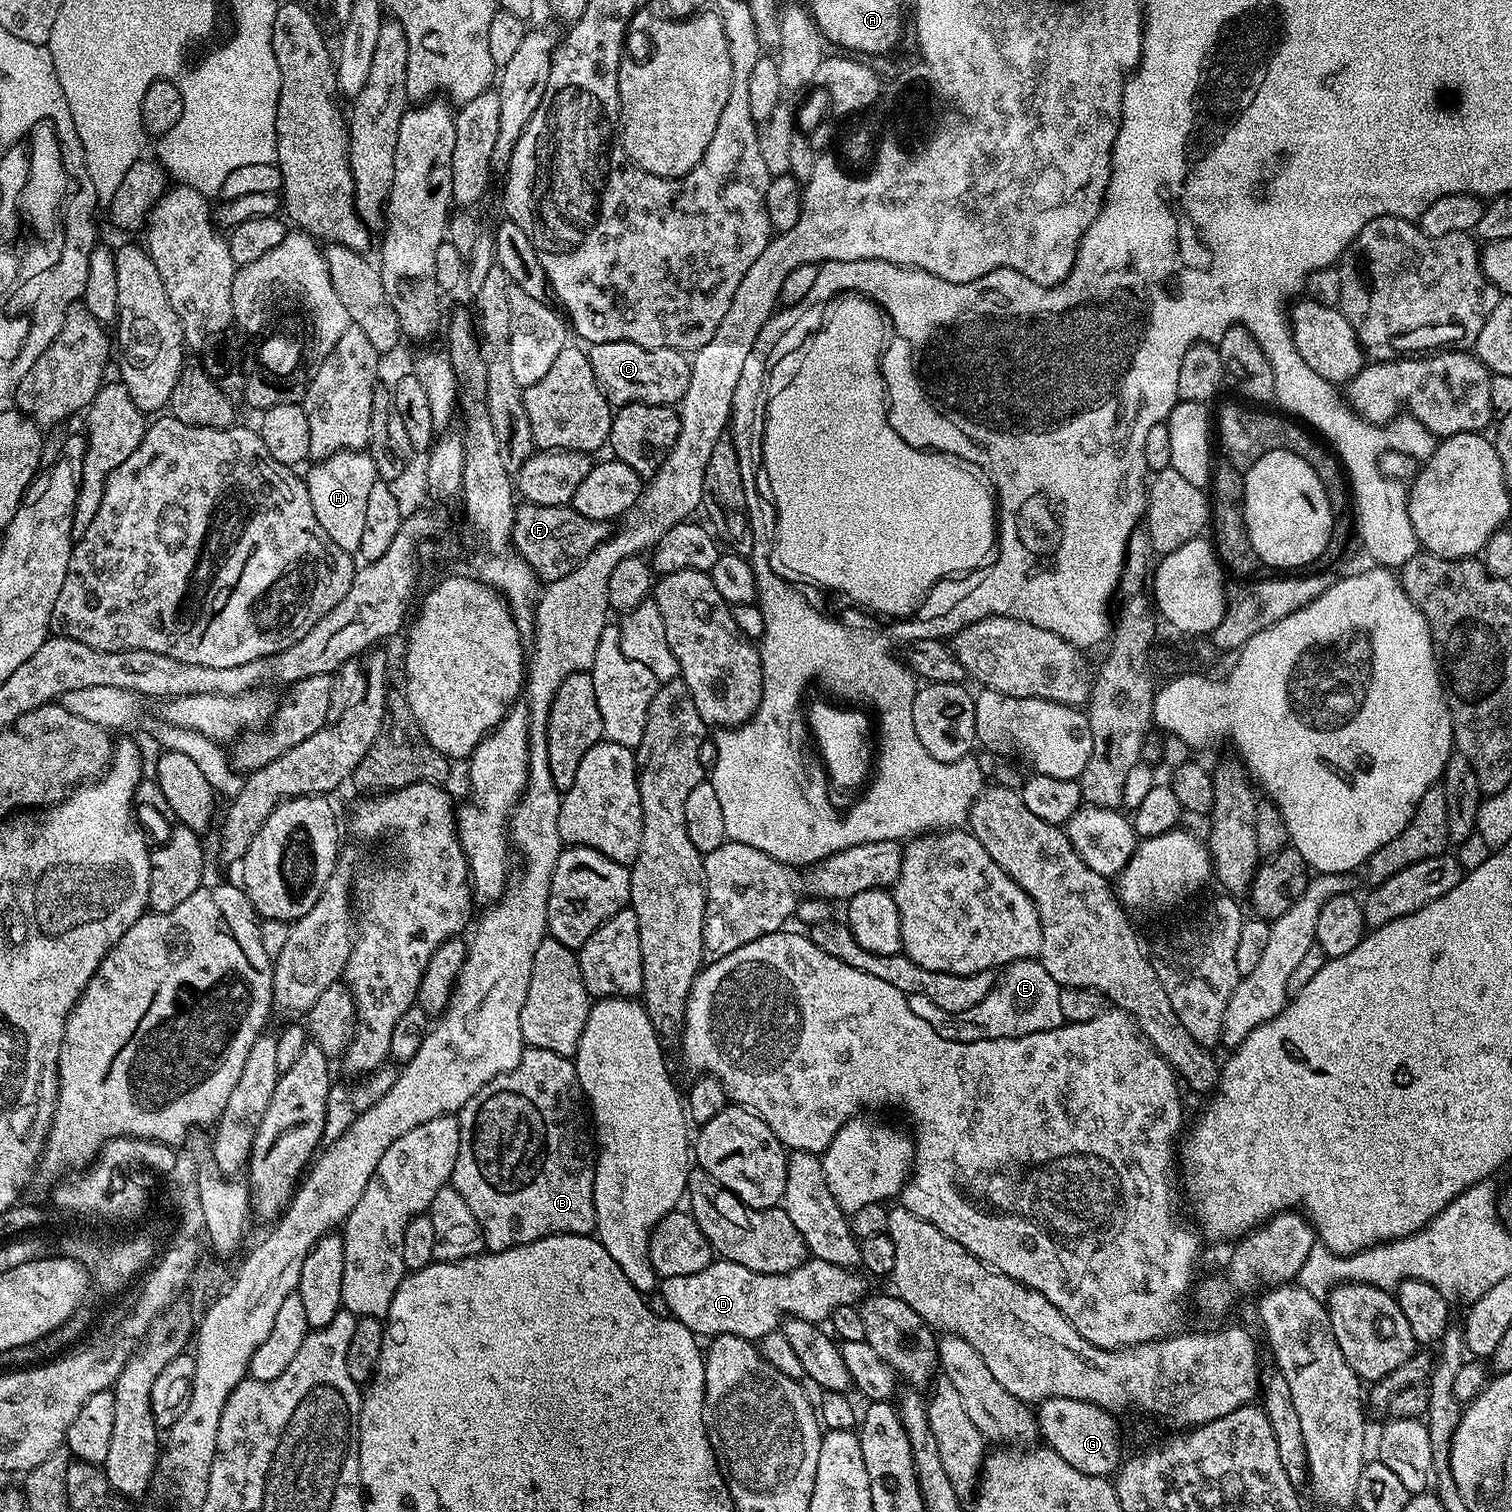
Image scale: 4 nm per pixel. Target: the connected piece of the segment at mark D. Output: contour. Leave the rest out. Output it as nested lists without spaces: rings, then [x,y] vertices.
[[[716,1258],[706,1270],[698,1270],[698,1274],[663,1277],[658,1284],[658,1296],[664,1299],[669,1308],[665,1309],[672,1319],[682,1322],[682,1326],[695,1332],[697,1337],[734,1334],[759,1342],[766,1334],[777,1331],[785,1318],[820,1324],[827,1321],[838,1306],[859,1305],[869,1291],[867,1282],[859,1271],[815,1258],[805,1260],[786,1274],[762,1274],[738,1262]]]

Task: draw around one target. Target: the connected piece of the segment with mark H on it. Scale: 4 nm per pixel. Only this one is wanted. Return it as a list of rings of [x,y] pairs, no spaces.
[[[367,451],[335,452],[324,460],[315,461],[306,475],[310,506],[318,518],[318,526],[342,550],[350,554],[359,553],[362,546],[362,529],[366,527],[366,498],[377,480],[376,467]]]

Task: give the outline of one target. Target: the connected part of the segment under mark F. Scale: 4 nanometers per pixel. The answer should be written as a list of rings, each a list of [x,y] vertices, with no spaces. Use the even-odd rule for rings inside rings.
[[[521,503],[516,510],[511,545],[516,555],[536,572],[541,581],[551,582],[570,574],[610,535],[606,520],[591,520],[578,514],[571,506],[538,506]]]

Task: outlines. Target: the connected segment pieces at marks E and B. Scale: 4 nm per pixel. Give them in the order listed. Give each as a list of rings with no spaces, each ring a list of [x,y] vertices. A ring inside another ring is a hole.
[[[1039,959],[1016,960],[1007,965],[999,973],[996,987],[978,1002],[978,1006],[970,1006],[962,1014],[950,1014],[942,1010],[942,1006],[934,1006],[930,998],[922,998],[922,994],[908,997],[910,1010],[922,1018],[922,1022],[930,1022],[938,1034],[947,1040],[978,1042],[979,1040],[993,1040],[994,1038],[1018,1038],[1026,1034],[1038,1034],[1046,1030],[1054,1030],[1065,1024],[1062,1014],[1062,998],[1060,985],[1046,974]]]
[[[525,1047],[520,1064],[486,1082],[486,1086],[460,1109],[458,1119],[458,1158],[450,1184],[462,1194],[474,1218],[478,1218],[487,1251],[501,1252],[547,1236],[590,1236],[595,1233],[594,1178],[598,1152],[590,1131],[584,1091],[578,1082],[575,1063],[569,1057]]]

